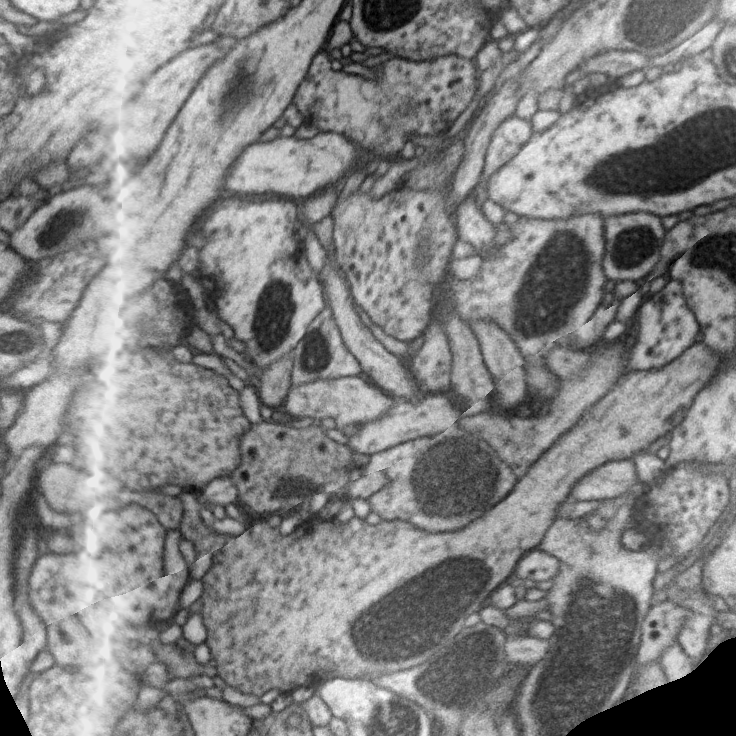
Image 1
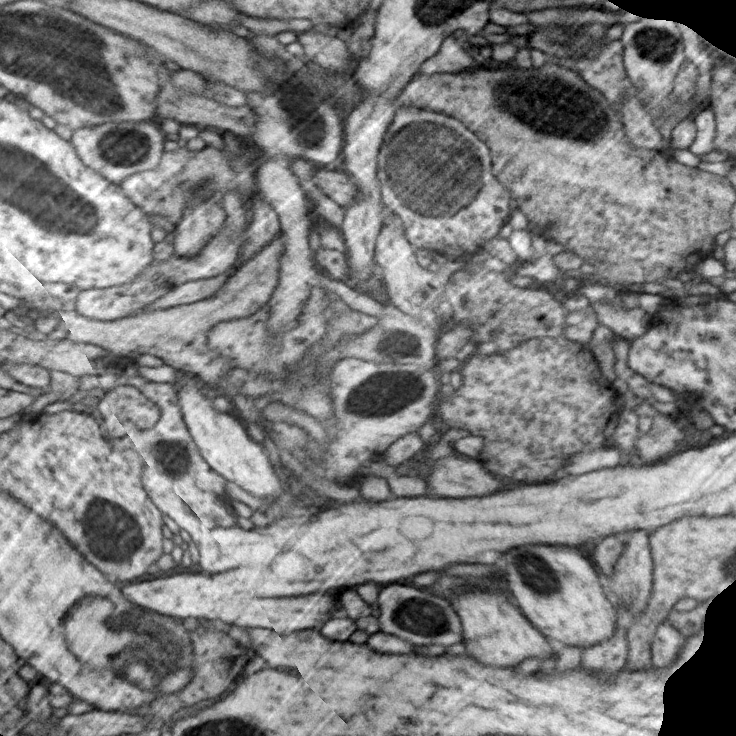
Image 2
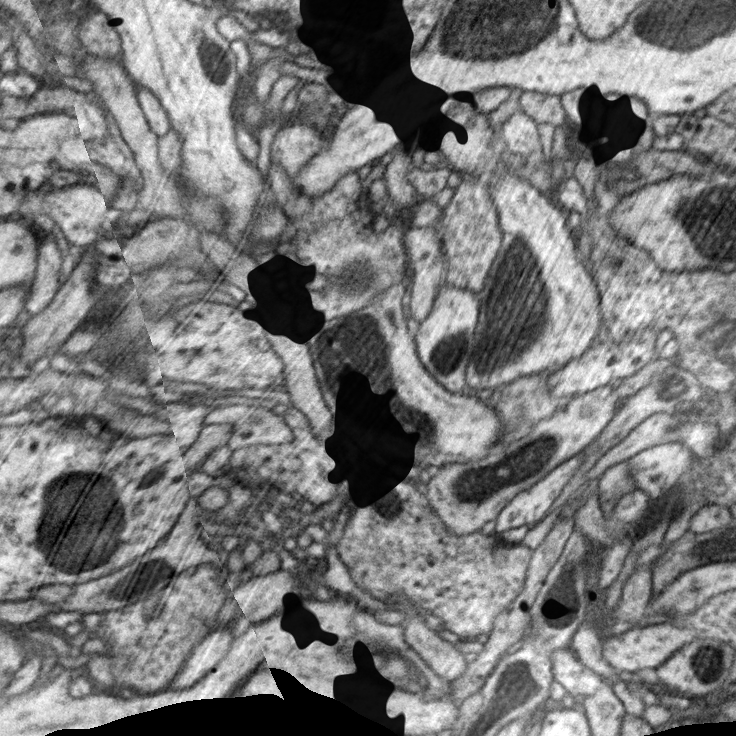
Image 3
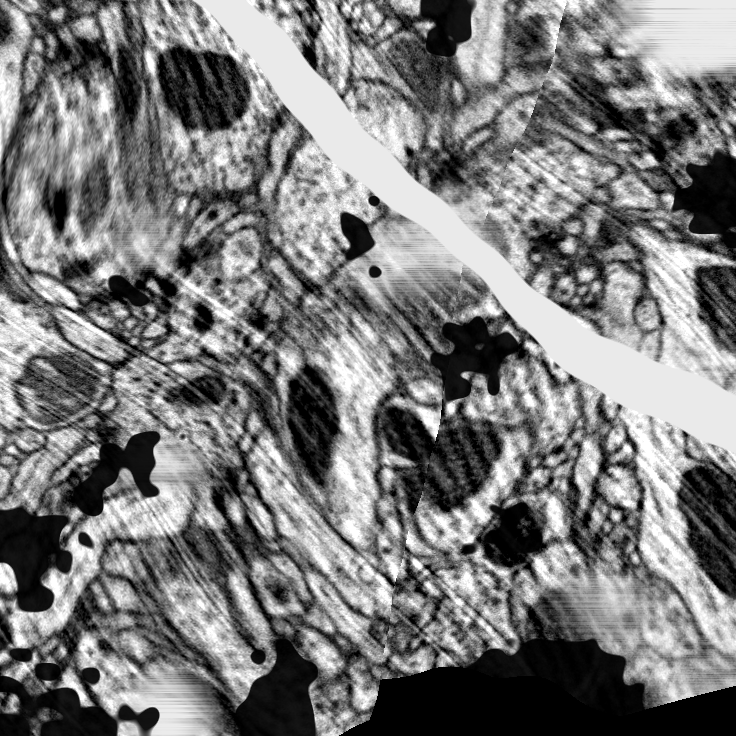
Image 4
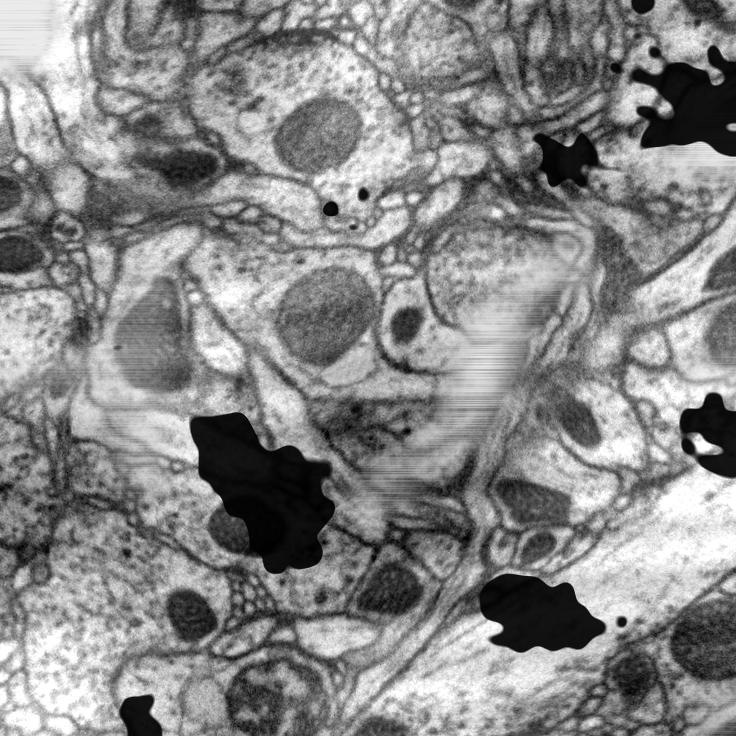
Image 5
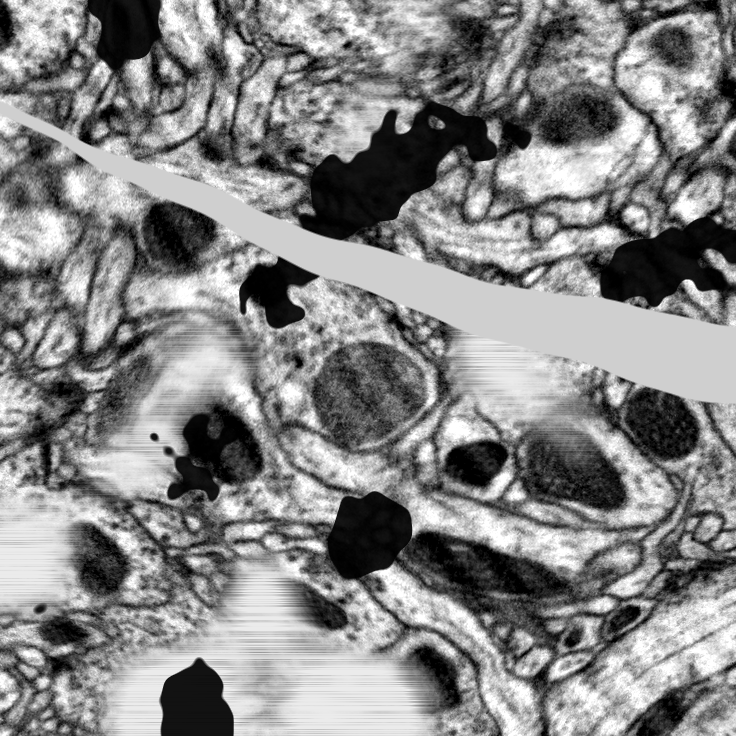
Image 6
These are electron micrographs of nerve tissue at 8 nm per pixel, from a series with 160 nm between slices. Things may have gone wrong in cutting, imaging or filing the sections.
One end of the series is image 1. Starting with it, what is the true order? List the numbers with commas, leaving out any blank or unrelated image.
1, 2, 5, 6, 4, 3

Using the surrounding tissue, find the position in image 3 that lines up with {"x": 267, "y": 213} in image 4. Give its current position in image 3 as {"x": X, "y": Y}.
{"x": 219, "y": 403}

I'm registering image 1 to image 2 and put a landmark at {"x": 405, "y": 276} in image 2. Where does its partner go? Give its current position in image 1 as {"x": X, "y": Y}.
{"x": 357, "y": 411}

